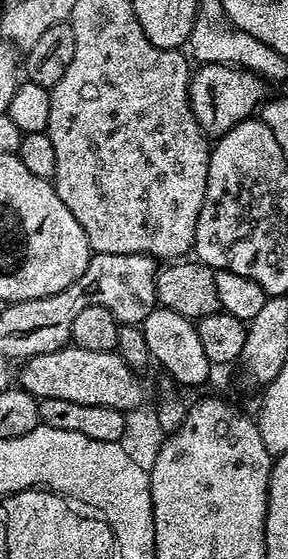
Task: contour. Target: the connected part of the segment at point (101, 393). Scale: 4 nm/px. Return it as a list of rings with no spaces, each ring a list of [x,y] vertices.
[[[68,345],[43,356],[26,358],[20,363],[20,389],[38,400],[54,398],[71,400],[71,404],[87,404],[99,408],[115,408],[126,412],[140,407],[146,400],[145,386],[140,382],[138,371],[129,367],[111,350],[91,352],[91,348]]]

